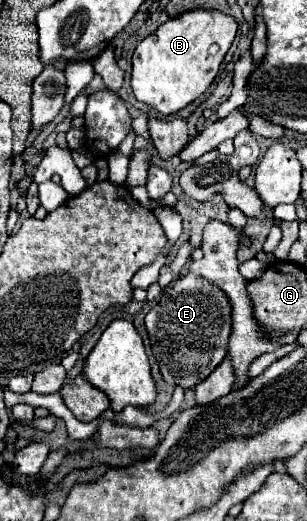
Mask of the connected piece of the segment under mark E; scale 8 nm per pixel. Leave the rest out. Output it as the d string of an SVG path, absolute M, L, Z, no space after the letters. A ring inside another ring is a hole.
M186 272L164 290L162 298L146 314L146 328L162 378L174 386L194 388L208 378L228 354L232 304L216 284L194 272Z

